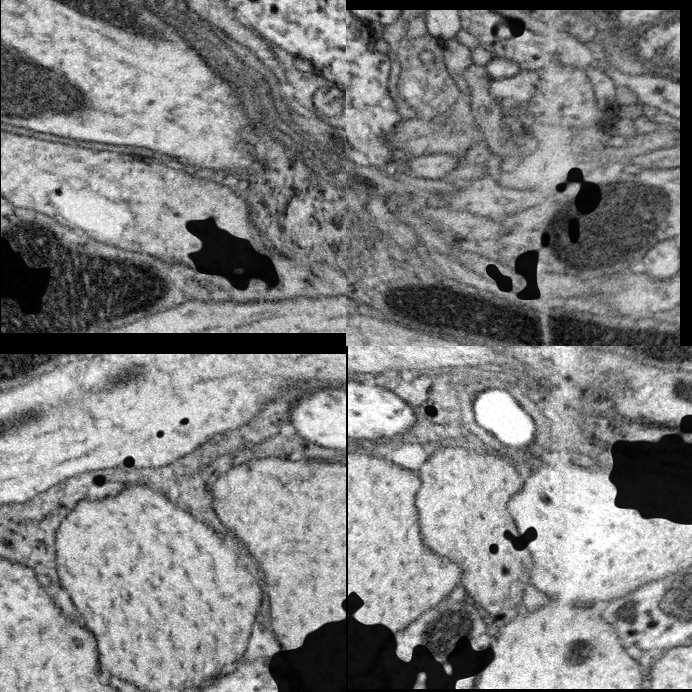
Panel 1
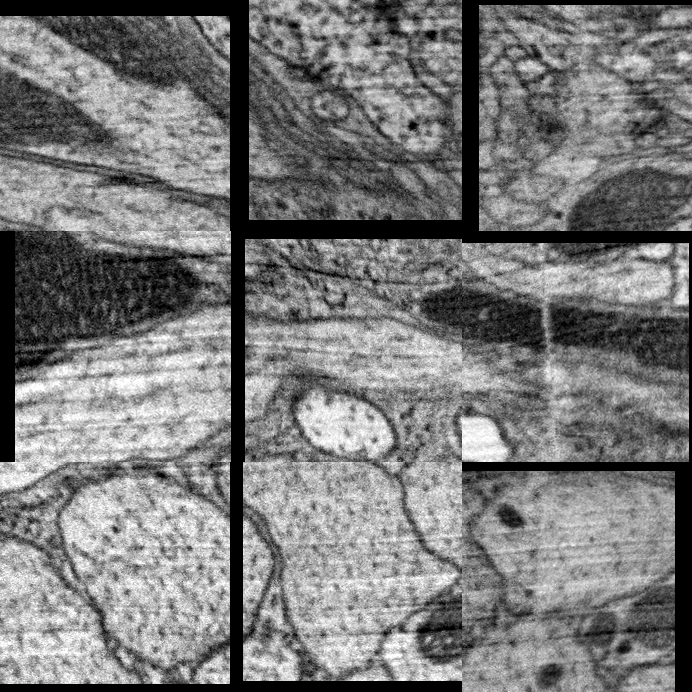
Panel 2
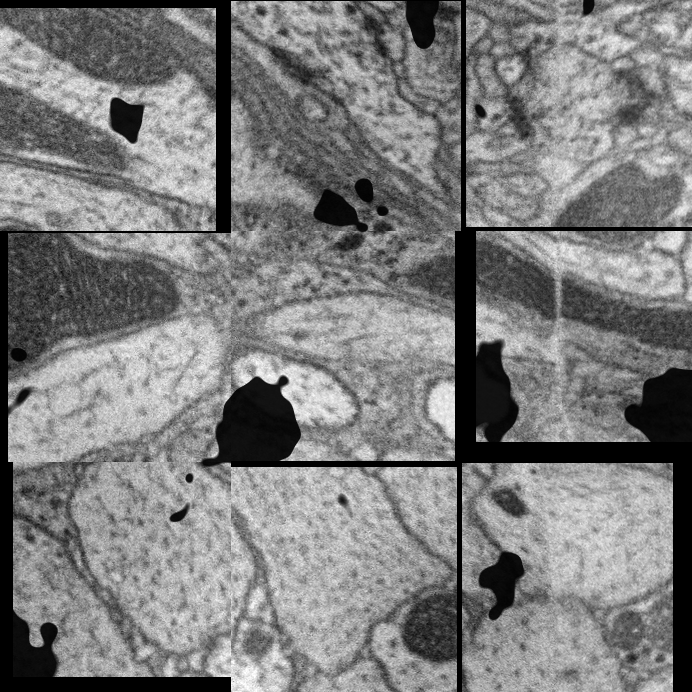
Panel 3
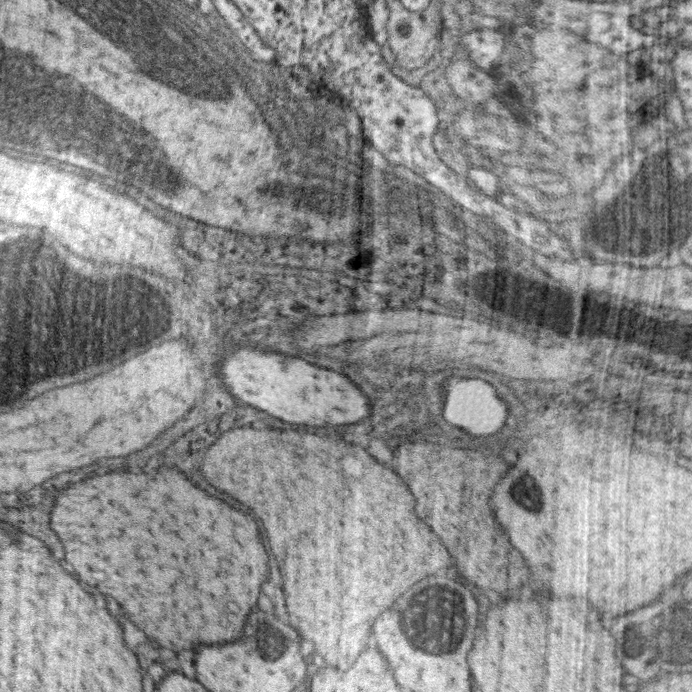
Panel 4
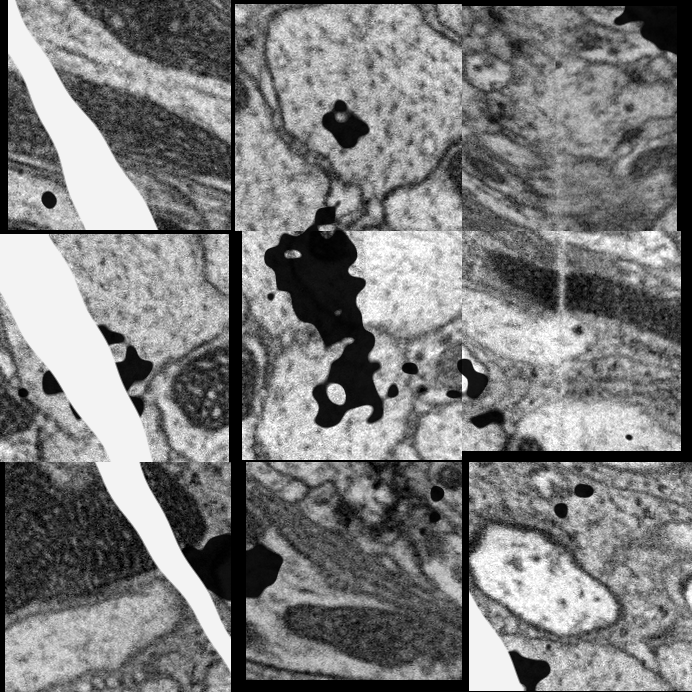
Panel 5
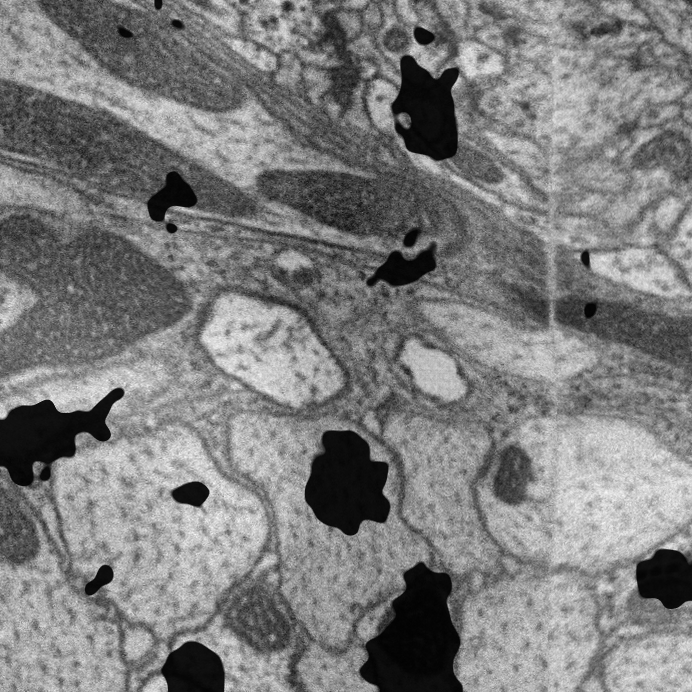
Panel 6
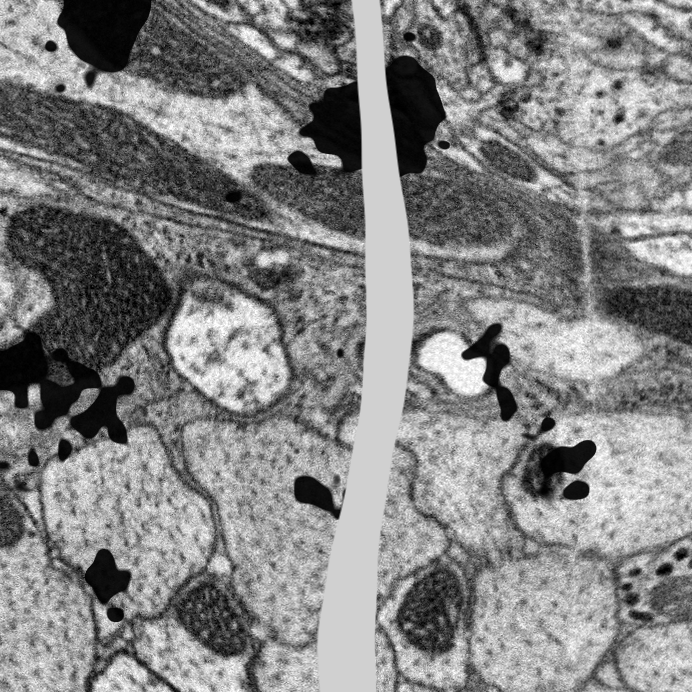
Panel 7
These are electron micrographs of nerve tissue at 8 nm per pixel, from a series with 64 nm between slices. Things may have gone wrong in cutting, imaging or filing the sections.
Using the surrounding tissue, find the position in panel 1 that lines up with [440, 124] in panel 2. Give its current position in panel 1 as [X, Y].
[407, 148]

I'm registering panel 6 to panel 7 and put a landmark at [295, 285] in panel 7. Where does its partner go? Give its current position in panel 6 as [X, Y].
[319, 284]

